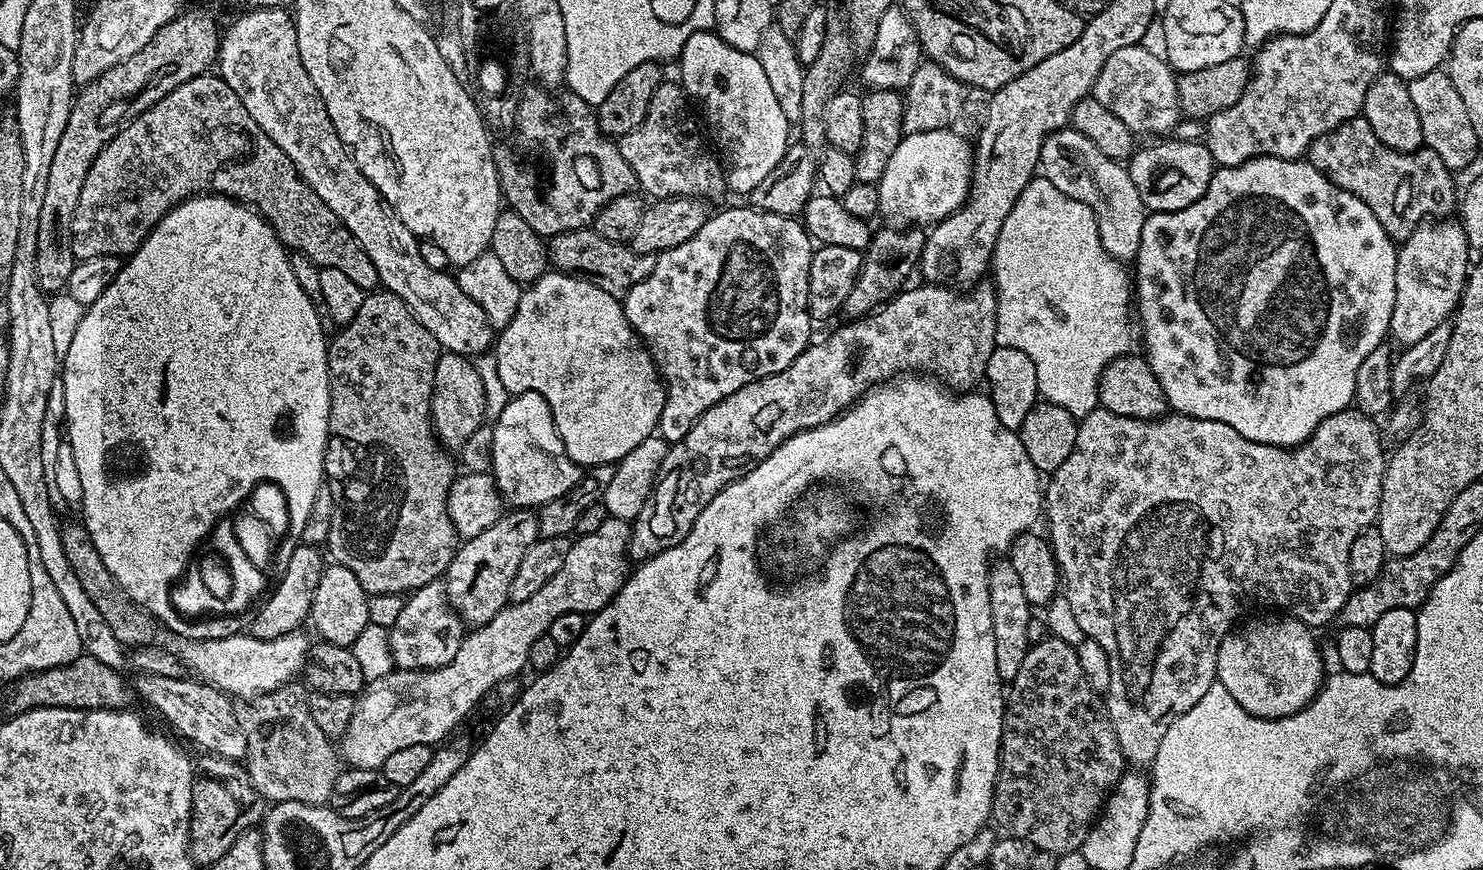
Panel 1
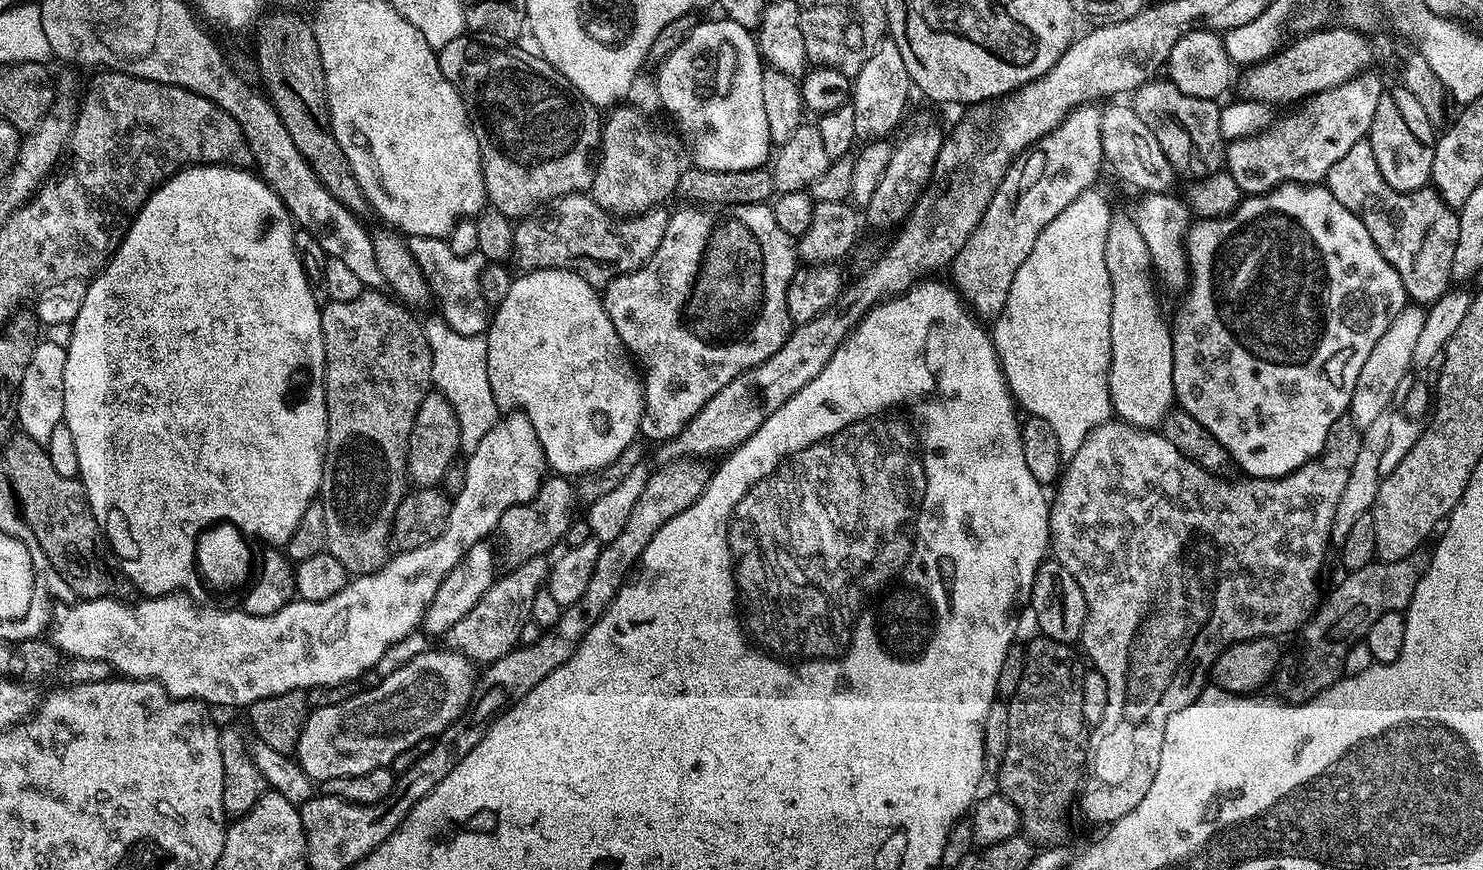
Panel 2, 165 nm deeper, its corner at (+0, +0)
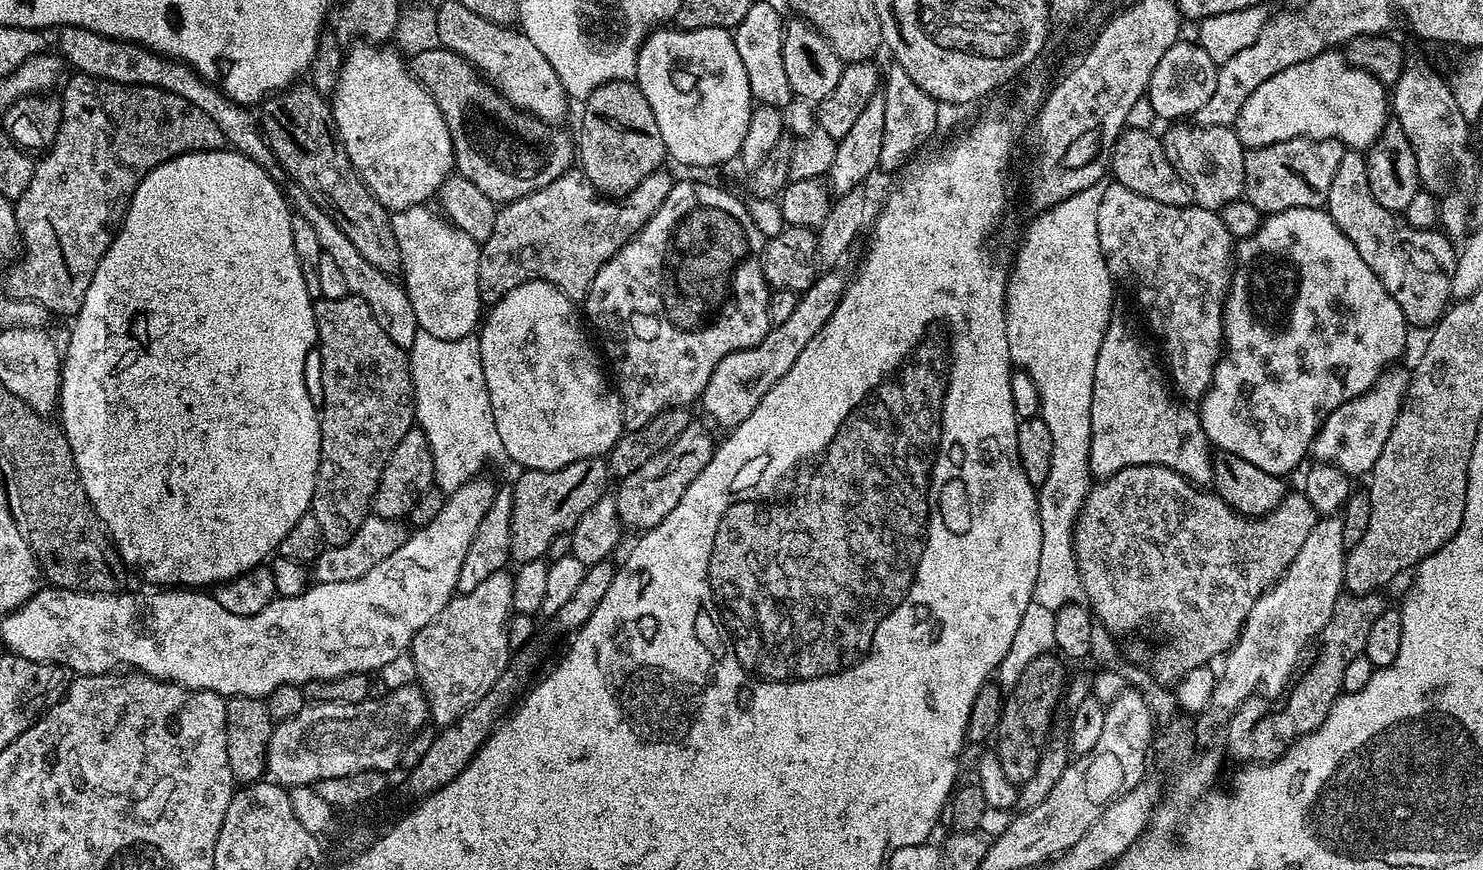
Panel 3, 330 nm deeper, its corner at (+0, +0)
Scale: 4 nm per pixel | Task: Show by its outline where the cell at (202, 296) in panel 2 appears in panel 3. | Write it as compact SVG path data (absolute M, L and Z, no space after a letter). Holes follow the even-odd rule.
M221 150L221 151L219 151L219 152L184 152L184 153L182 153L182 155L180 155L180 156L175 156L175 158L173 158L173 159L172 159L172 160L167 160L167 162L165 162L165 163L164 163L164 164L160 164L160 165L158 165L158 167L157 167L157 168L156 168L156 169L155 169L155 170L154 170L154 171L153 171L153 172L151 172L151 173L150 173L150 174L146 174L146 178L145 178L145 179L144 179L144 181L143 181L143 182L142 182L142 183L141 183L141 184L140 184L140 185L139 185L139 186L138 186L138 190L137 190L137 191L136 191L136 192L135 192L135 193L134 193L134 194L133 194L133 195L132 195L132 201L131 201L131 202L130 202L130 206L129 206L129 207L128 207L128 212L127 212L127 214L125 214L125 215L124 215L124 220L123 220L123 221L122 221L122 222L121 222L121 223L120 223L120 229L118 229L118 230L117 230L117 231L116 231L116 237L114 237L114 238L113 238L113 240L112 240L112 244L111 244L111 246L110 246L110 247L108 247L108 249L107 249L107 250L106 250L106 254L105 254L105 255L104 255L104 257L103 257L103 258L102 258L102 262L98 262L98 270L94 270L94 278L93 278L93 279L92 279L92 281L91 281L91 282L90 282L90 290L86 290L86 298L85 298L85 299L84 299L84 301L83 301L83 302L82 302L82 306L81 306L81 307L80 307L80 310L79 310L79 312L77 312L77 313L76 313L76 315L75 315L75 317L74 317L74 319L73 319L73 320L72 320L72 321L71 321L71 324L70 324L70 327L71 327L71 329L72 329L72 333L71 333L71 334L70 334L70 346L69 346L69 350L68 350L68 351L67 351L67 352L66 352L66 354L65 354L65 355L64 355L64 357L62 357L62 361L63 361L63 368L62 368L62 369L61 369L61 371L60 371L60 394L59 394L59 405L58 405L58 420L59 420L59 423L60 423L60 424L61 424L61 425L62 425L62 427L63 427L63 429L64 429L64 433L65 433L65 434L66 434L66 438L67 438L67 439L68 439L68 441L69 441L69 442L70 442L70 450L71 450L71 451L72 451L72 453L73 453L73 454L74 454L74 462L75 462L75 463L76 463L76 469L77 469L77 470L78 470L78 474L79 474L79 475L80 475L80 481L81 481L81 482L82 482L82 486L83 486L83 487L84 487L84 489L85 489L85 490L86 490L86 494L87 494L87 495L88 495L88 497L89 497L89 498L90 498L90 502L91 502L91 503L92 503L92 505L93 505L93 506L94 506L94 510L95 510L95 511L96 511L96 513L98 513L98 515L100 515L100 522L101 522L101 524L103 524L103 525L104 525L104 527L105 527L105 529L106 529L106 531L107 531L107 533L108 533L108 535L109 535L109 536L111 536L111 537L112 537L112 542L113 542L113 544L115 544L115 545L116 545L116 550L117 550L117 552L119 552L119 554L120 554L120 558L121 558L121 560L123 560L123 561L124 561L124 563L125 563L125 565L127 565L127 567L128 567L128 568L129 568L129 569L132 569L132 568L137 568L137 570L138 570L138 571L140 571L140 572L141 572L141 574L142 574L142 575L144 575L144 576L145 576L145 578L146 578L146 579L148 579L148 580L149 580L149 582L150 582L150 583L152 583L152 584L149 584L149 585L152 585L152 586L208 586L208 585L204 585L204 584L209 584L209 586L215 586L215 585L218 585L218 584L223 584L223 583L225 583L225 582L227 582L227 581L229 581L229 580L232 580L232 579L234 579L234 577L236 577L236 576L240 576L240 575L242 575L242 574L243 574L243 573L244 573L244 572L249 572L249 570L250 570L250 569L251 569L251 568L258 568L258 567L261 567L261 565L263 565L263 564L264 564L264 563L265 563L265 560L264 560L264 556L268 556L268 555L269 555L269 556L268 556L268 557L271 557L271 556L272 556L272 555L273 555L273 553L275 553L275 552L276 552L276 551L277 551L277 549L279 549L279 547L280 547L280 543L281 543L281 542L282 542L282 538L286 538L286 534L290 534L290 526L294 526L294 522L298 522L298 518L302 518L302 517L303 517L303 516L306 516L306 515L309 515L309 512L310 512L310 509L311 509L311 506L312 506L312 495L313 495L313 494L314 494L314 486L315 486L315 485L316 485L316 475L317 475L317 474L318 474L318 466L319 466L319 465L320 465L320 413L319 413L319 411L318 411L318 404L317 404L317 401L315 401L315 402L314 402L314 401L312 401L312 396L311 396L311 394L310 394L310 393L308 393L308 380L307 380L307 378L306 378L306 377L304 377L304 371L306 371L306 370L307 370L307 368L308 368L308 355L310 355L310 354L311 354L311 352L312 352L312 355L313 355L313 352L314 352L314 349L315 349L315 348L316 348L316 347L317 347L317 344L318 344L318 341L317 341L317 338L316 338L316 309L315 309L315 307L314 307L314 298L313 298L313 296L311 296L311 295L310 295L310 294L309 294L309 293L308 293L308 291L307 291L307 290L306 290L306 282L305 282L305 281L304 281L304 279L303 279L303 278L302 278L302 270L301 270L301 269L300 269L300 263L299 263L299 262L298 262L298 258L297 258L297 257L296 257L296 255L295 255L295 254L294 254L294 238L293 238L293 237L292 237L292 217L293 217L293 213L292 213L292 212L291 212L291 211L290 211L290 204L289 204L289 201L288 201L288 200L287 200L287 199L286 199L286 196L285 196L285 193L284 193L284 192L283 192L283 191L282 191L282 188L281 188L281 192L280 192L280 188L279 188L279 186L278 186L278 185L276 185L276 184L275 184L275 182L274 182L274 181L272 181L272 180L271 180L271 178L270 178L270 177L268 177L268 171L269 171L269 169L268 169L268 168L267 168L267 167L265 167L265 165L263 165L263 164L255 164L255 162L254 162L254 161L253 161L253 160L252 160L252 159L250 159L250 158L249 158L249 156L243 156L243 155L242 155L242 154L241 154L241 152L238 152L238 151L235 151L235 150Z

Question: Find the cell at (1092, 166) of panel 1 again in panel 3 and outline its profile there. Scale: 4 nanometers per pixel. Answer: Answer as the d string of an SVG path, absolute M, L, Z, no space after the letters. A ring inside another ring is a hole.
M1120 314L1113 315L1102 338L1102 346L1098 346L1098 362L1094 362L1094 394L1090 398L1092 437L1088 458L1089 473L1093 477L1103 478L1118 474L1118 470L1126 470L1130 466L1166 466L1182 474L1192 484L1211 485L1214 448L1202 426L1199 411L1192 409L1191 412L1187 403L1175 404L1172 401L1173 393L1165 369L1157 353L1153 352Z

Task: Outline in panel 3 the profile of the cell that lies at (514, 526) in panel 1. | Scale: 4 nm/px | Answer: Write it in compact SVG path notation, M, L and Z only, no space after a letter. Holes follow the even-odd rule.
M591 456L558 470L534 470L519 473L512 488L512 521L510 522L510 556L513 561L525 564L548 555L550 542L558 534L571 532L578 518L594 506L609 491L610 473L607 459Z

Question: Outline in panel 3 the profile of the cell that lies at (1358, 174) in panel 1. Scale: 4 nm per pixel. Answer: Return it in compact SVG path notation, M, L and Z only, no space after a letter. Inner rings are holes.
M1360 150L1345 151L1338 170L1334 170L1334 182L1330 182L1326 211L1330 218L1354 242L1354 250L1362 254L1362 262L1374 270L1374 274L1386 286L1390 298L1398 302L1404 320L1413 329L1431 329L1444 315L1453 299L1451 279L1457 262L1457 249L1452 249L1449 237L1439 230L1415 228L1403 215L1378 206L1368 185L1368 161Z

